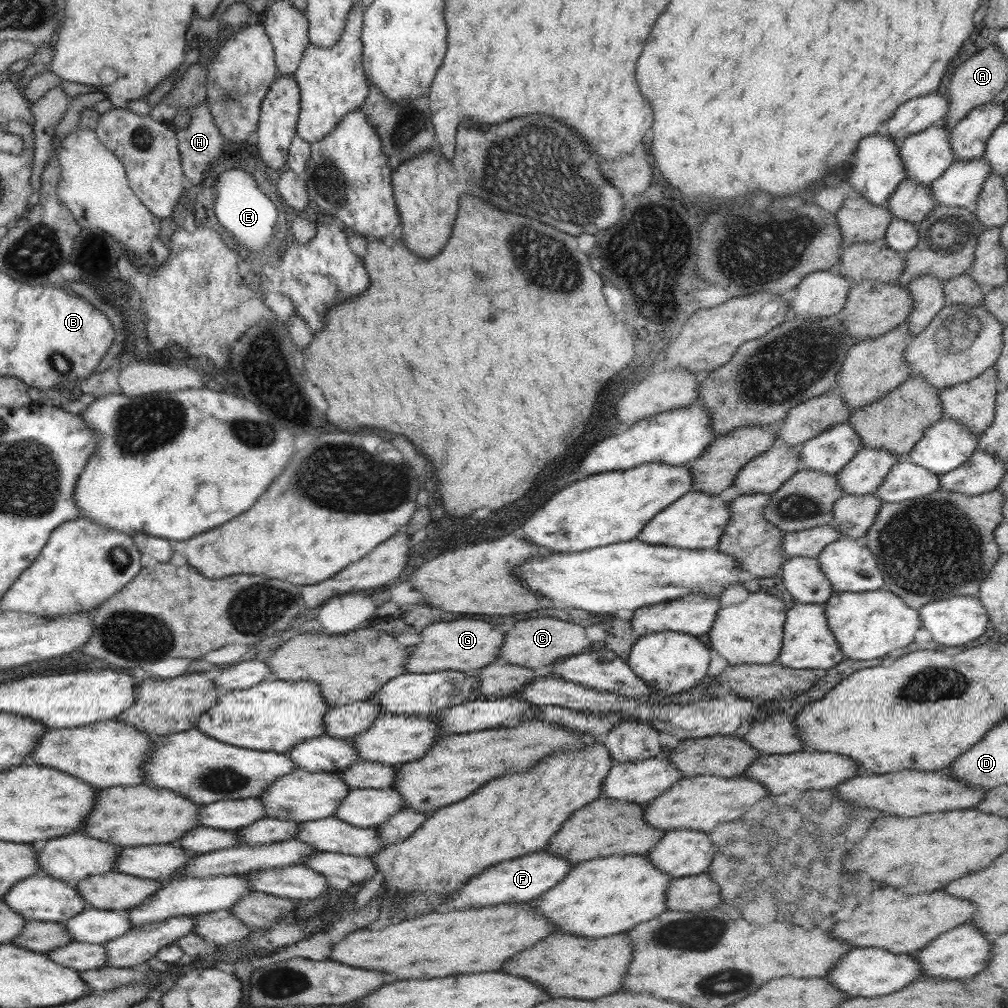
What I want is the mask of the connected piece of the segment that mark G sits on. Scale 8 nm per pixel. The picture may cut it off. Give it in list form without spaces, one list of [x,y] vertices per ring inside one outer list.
[[[452,620],[436,622],[422,630],[422,641],[412,647],[406,662],[408,673],[432,673],[446,670],[474,673],[487,664],[498,661],[504,642],[505,628],[498,622],[482,620]]]

